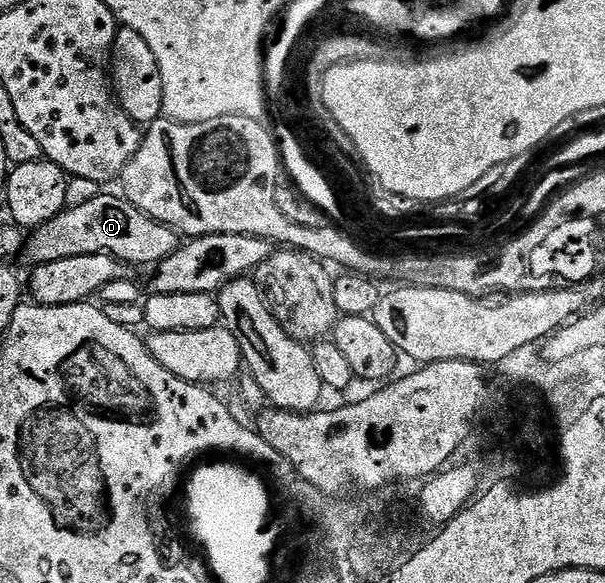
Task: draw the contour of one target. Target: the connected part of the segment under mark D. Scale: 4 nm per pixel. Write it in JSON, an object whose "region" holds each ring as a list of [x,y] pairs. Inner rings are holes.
{"region":[[[98,193],[91,201],[83,201],[66,206],[64,211],[59,212],[51,221],[47,221],[42,227],[32,228],[29,240],[23,243],[23,255],[30,259],[30,264],[50,263],[51,261],[63,261],[67,257],[83,257],[84,255],[110,255],[126,265],[132,263],[150,263],[156,265],[162,263],[171,253],[175,253],[179,246],[179,236],[167,225],[147,217],[135,205],[131,205],[124,197],[116,199],[113,195]]]}

